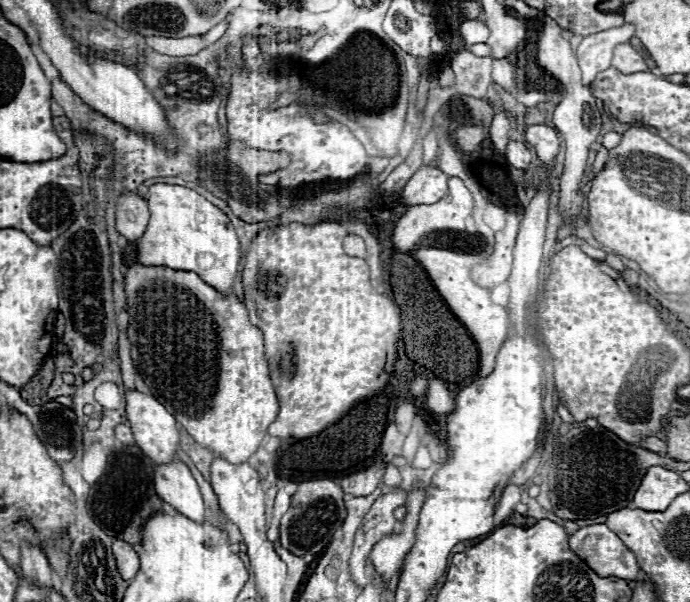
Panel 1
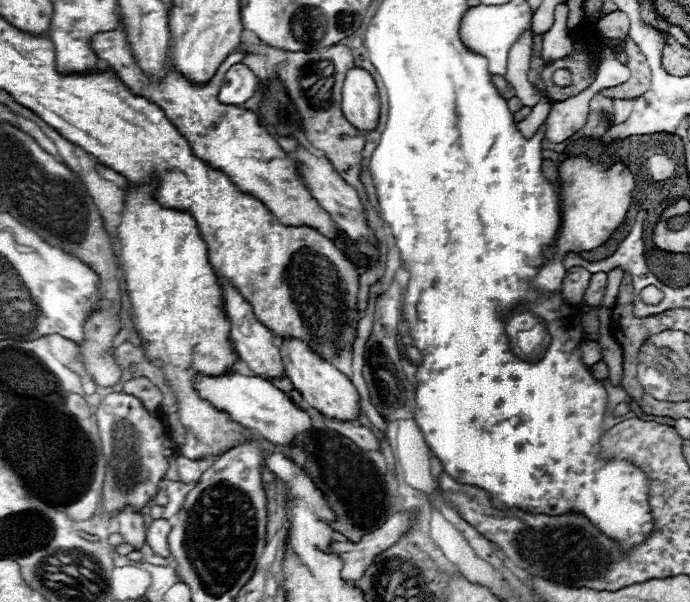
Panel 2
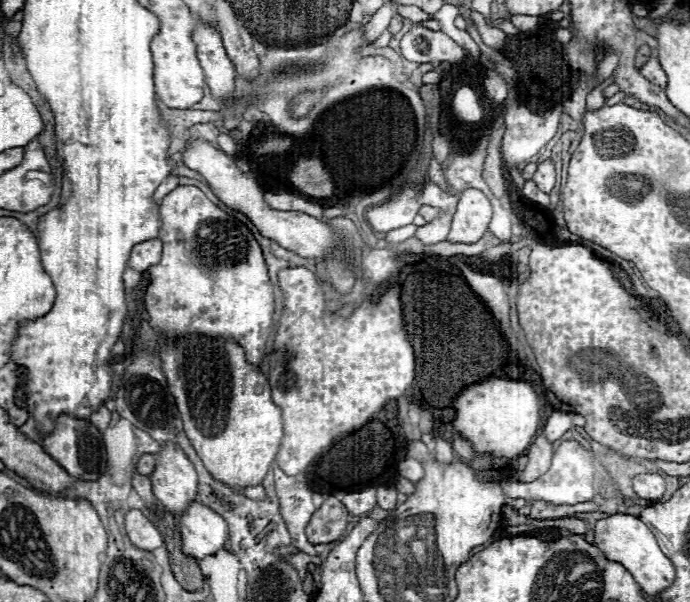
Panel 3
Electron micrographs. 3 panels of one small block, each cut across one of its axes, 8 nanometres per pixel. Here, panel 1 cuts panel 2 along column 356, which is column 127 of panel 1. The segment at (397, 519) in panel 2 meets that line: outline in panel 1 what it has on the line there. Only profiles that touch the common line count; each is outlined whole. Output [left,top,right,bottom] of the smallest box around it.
[112,540,140,580]

